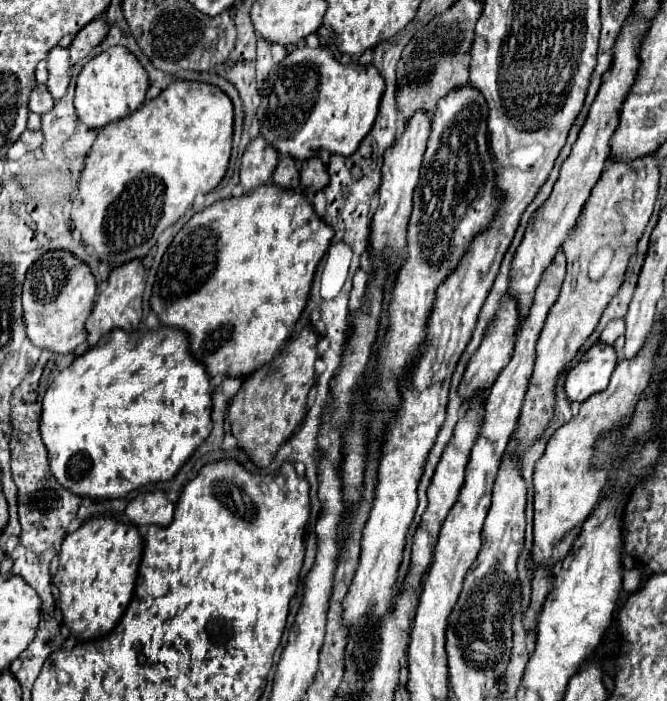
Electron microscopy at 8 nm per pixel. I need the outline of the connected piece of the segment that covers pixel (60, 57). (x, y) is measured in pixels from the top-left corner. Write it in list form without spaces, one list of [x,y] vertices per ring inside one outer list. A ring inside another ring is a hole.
[[[55,46],[47,56],[47,70],[49,70],[47,88],[55,100],[61,100],[69,88],[69,72],[71,72],[69,50]]]

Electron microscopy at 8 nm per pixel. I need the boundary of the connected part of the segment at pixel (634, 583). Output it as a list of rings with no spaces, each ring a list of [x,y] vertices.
[[[627,570],[625,572],[625,582],[623,582],[623,586],[625,586],[625,592],[629,592],[629,594],[633,594],[639,586],[641,586],[641,582],[643,582],[643,574],[641,574],[641,570]]]

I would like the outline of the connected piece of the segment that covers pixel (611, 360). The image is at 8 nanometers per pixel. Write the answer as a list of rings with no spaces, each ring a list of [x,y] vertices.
[[[593,344],[583,358],[565,376],[565,392],[571,402],[583,402],[589,396],[605,390],[619,356],[611,344]]]

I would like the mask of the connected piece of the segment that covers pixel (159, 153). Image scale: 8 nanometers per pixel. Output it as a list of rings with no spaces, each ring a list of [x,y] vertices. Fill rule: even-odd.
[[[175,80],[155,100],[145,102],[131,116],[99,130],[81,172],[79,192],[71,208],[75,230],[81,232],[83,242],[95,250],[99,260],[109,260],[115,268],[133,258],[145,258],[159,234],[185,214],[195,196],[209,194],[217,188],[229,166],[233,124],[235,108],[223,90],[207,82]]]

